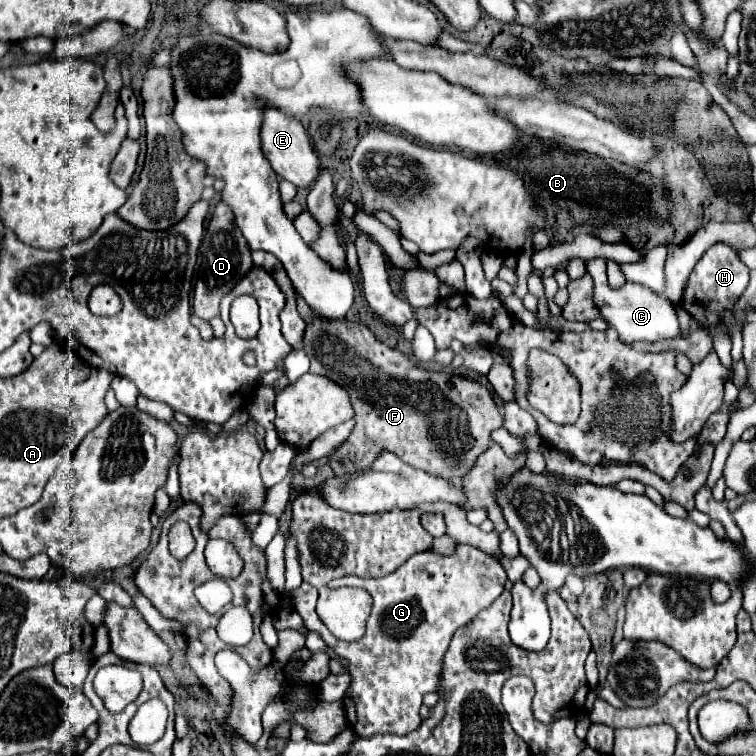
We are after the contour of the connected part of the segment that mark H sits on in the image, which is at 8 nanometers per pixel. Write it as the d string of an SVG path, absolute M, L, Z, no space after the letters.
M716 244L710 246L694 266L682 302L684 308L690 312L690 316L696 318L702 326L714 326L720 322L722 312L736 304L746 286L748 286L748 268L738 260L736 250L724 244Z

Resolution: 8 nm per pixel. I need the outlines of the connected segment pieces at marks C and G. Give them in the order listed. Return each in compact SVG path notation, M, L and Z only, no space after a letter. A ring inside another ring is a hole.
M590 258L586 260L586 270L594 278L594 302L600 308L604 320L618 330L620 340L626 344L636 344L640 340L648 342L660 342L660 340L672 340L680 336L680 322L676 314L676 306L666 298L660 296L640 284L628 282L620 290L612 290L606 280L606 258Z
M460 544L452 556L438 556L432 552L414 554L396 572L380 580L356 576L336 578L328 582L330 588L358 586L374 600L368 628L360 642L342 642L324 628L324 622L314 610L318 590L302 582L294 592L294 610L310 630L320 632L324 642L350 662L348 672L352 684L342 700L350 728L362 738L376 734L404 736L418 730L422 724L422 700L440 686L442 658L454 632L488 608L502 594L506 580L506 572L496 558L468 544ZM420 580L430 580L430 588Z

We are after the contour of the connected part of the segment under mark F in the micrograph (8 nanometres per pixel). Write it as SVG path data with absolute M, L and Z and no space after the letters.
M298 294L296 304L298 314L306 322L302 350L310 358L310 374L328 376L330 380L336 380L340 386L344 386L352 398L356 414L354 434L350 434L350 438L334 454L330 454L330 466L336 476L368 470L382 450L394 452L406 464L452 482L462 478L474 466L476 458L488 448L490 432L502 426L500 408L486 384L458 374L450 376L446 382L446 374L422 370L404 352L392 350L386 344L382 344L366 324L352 322L348 318L320 318L316 316L316 312L312 312L308 304L304 304L304 298L300 298Z

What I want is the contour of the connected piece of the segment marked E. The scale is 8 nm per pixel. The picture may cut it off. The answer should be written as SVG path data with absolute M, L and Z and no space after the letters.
M266 106L262 112L264 112L262 114L262 128L260 128L262 152L268 158L268 162L272 164L272 170L280 178L292 182L296 188L310 188L314 184L314 180L318 178L322 166L320 166L318 154L310 146L304 126L296 118L284 114L280 108Z

